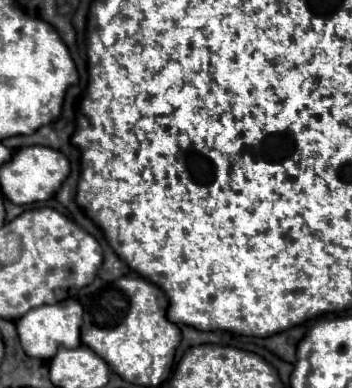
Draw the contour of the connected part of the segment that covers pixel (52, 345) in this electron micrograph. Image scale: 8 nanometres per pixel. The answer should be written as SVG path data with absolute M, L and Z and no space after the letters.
M66 299L56 305L34 307L20 321L16 321L16 329L20 335L20 345L26 355L50 361L52 355L56 355L56 351L60 347L78 347L80 345L80 323L82 323L80 303L76 299Z

